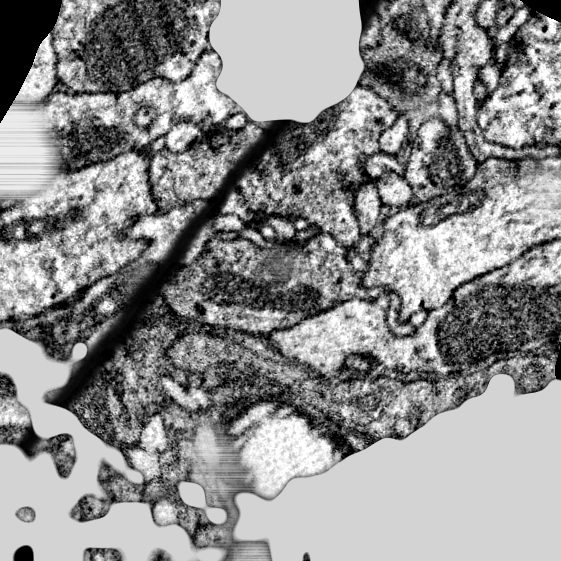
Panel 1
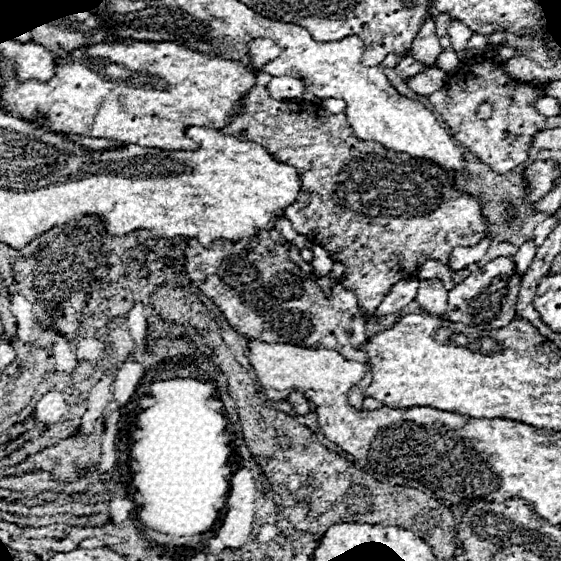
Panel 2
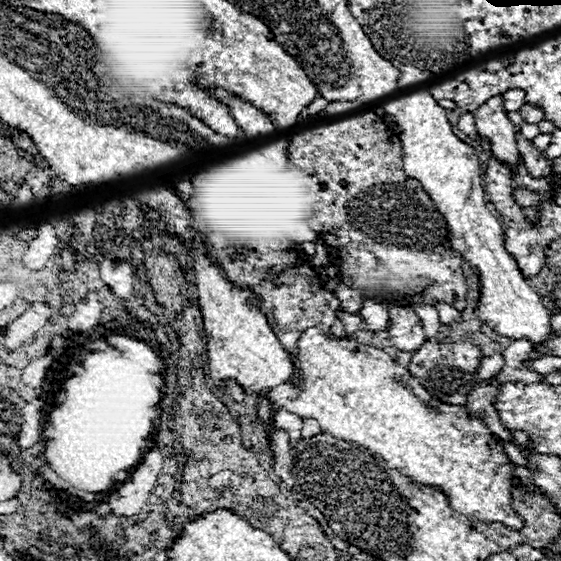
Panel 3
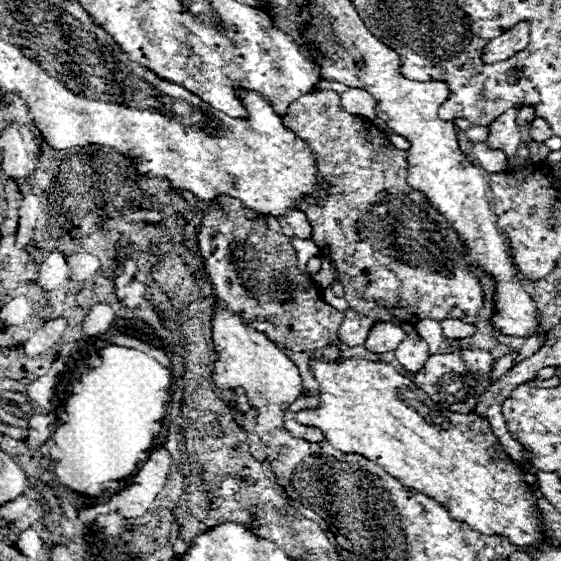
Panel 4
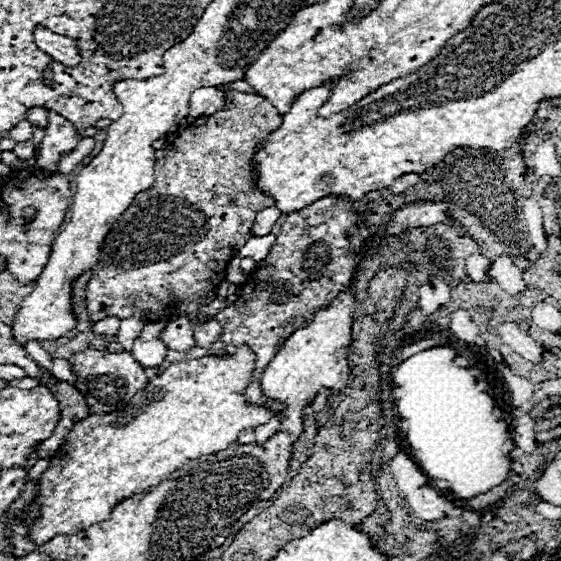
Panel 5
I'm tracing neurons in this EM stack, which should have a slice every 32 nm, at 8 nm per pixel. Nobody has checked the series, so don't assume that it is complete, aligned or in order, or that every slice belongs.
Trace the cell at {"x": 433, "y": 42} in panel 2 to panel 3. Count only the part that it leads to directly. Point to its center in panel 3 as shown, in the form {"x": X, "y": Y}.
{"x": 491, "y": 122}

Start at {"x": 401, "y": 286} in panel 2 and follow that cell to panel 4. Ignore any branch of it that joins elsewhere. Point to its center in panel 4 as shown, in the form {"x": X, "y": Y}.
{"x": 384, "y": 337}

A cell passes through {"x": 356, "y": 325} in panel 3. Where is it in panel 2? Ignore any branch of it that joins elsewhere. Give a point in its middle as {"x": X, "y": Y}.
{"x": 384, "y": 215}

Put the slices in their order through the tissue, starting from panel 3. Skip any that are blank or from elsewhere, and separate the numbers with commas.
3, 5, 4, 1, 2

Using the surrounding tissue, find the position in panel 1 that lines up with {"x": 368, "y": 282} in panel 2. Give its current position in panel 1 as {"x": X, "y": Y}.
{"x": 335, "y": 217}

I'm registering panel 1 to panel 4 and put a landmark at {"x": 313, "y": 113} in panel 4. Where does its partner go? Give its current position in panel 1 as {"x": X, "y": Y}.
{"x": 167, "y": 182}

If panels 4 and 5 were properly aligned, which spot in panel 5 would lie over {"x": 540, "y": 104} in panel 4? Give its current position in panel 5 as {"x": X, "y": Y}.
{"x": 20, "y": 104}

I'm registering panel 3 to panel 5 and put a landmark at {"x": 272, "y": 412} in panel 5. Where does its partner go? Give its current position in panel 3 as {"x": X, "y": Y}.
{"x": 284, "y": 401}

